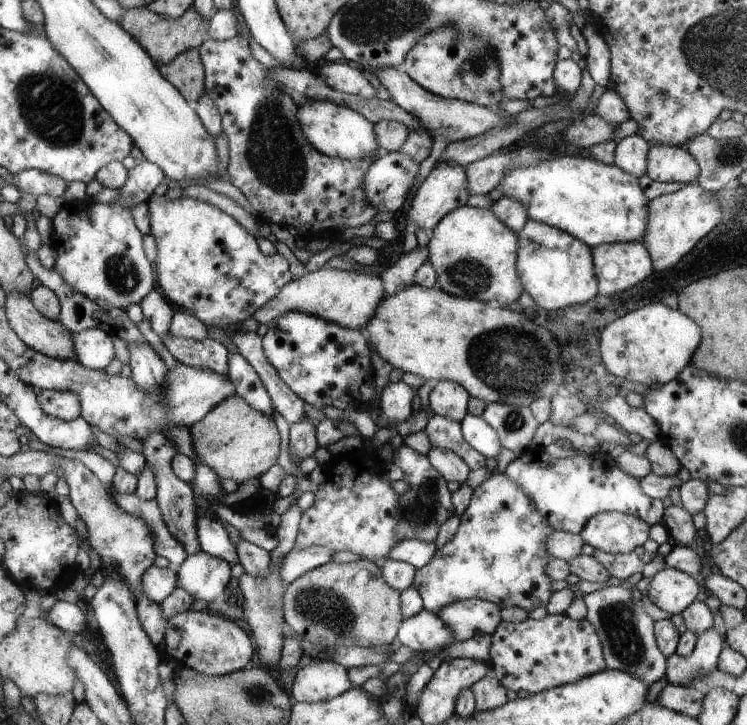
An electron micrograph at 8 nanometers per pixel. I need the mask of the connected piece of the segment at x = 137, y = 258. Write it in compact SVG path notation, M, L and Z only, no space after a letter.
M144 160L129 169L129 179L120 189L120 198L112 204L92 200L65 202L58 214L51 218L52 244L56 250L54 270L69 284L76 293L82 293L104 309L119 308L126 310L130 304L140 304L152 292L156 284L156 274L150 264L148 254L142 248L142 234L134 226L132 208L142 202L147 203L154 190L164 182L166 175L160 166Z

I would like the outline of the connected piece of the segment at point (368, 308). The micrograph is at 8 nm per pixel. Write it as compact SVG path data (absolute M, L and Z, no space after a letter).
M326 265L282 286L278 296L261 306L252 317L259 325L269 326L286 312L306 312L344 328L363 330L374 318L374 312L384 298L385 286L380 275L374 276L370 272L360 270L339 270Z

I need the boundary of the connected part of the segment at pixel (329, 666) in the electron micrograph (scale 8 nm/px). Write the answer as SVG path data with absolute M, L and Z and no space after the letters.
M326 661L306 663L287 689L293 702L321 703L332 700L352 689L346 668Z

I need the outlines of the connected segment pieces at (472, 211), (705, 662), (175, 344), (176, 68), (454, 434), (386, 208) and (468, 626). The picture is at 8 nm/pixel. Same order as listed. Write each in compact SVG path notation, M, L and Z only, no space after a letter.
M461 206L445 215L429 235L428 261L438 274L438 287L452 296L496 302L506 307L516 302L525 291L517 271L520 246L517 233L498 220L491 208Z
M714 626L697 635L697 641L690 656L678 656L674 653L667 657L666 680L673 685L692 687L700 674L708 674L717 666L726 638L721 636Z
M172 336L160 338L175 360L186 366L212 368L220 376L226 376L229 364L229 352L222 343L216 339L201 341Z
M198 49L182 52L172 62L159 67L162 76L171 81L187 101L195 103L205 93L205 67Z
M433 415L428 419L424 428L432 446L446 448L458 455L470 470L478 470L482 466L486 467L486 457L474 450L461 431L461 422L448 420L440 415Z
M402 152L386 153L366 172L365 196L378 212L398 212L418 174L418 162Z
M458 600L440 610L438 618L450 628L456 640L465 641L474 636L494 634L502 622L501 606L485 600Z

